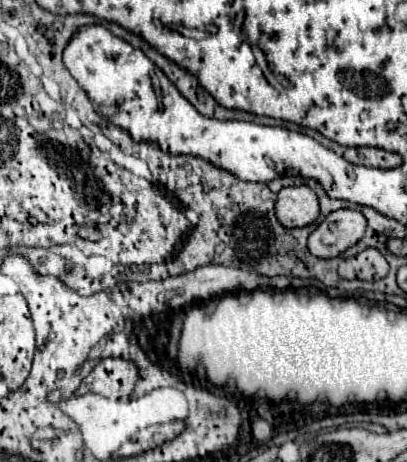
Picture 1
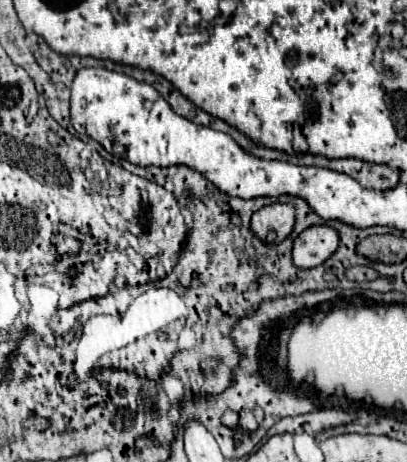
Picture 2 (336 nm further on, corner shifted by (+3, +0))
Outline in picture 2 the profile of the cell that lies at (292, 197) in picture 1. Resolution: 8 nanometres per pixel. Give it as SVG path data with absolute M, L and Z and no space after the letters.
M289 203L265 205L251 217L251 231L255 233L255 237L259 237L263 243L269 245L277 245L285 237L289 237L293 225L295 225L295 209Z

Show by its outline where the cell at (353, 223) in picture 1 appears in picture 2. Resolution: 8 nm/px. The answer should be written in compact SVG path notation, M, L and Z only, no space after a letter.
M313 225L293 241L293 263L299 269L311 269L325 263L339 247L339 235L329 225Z

